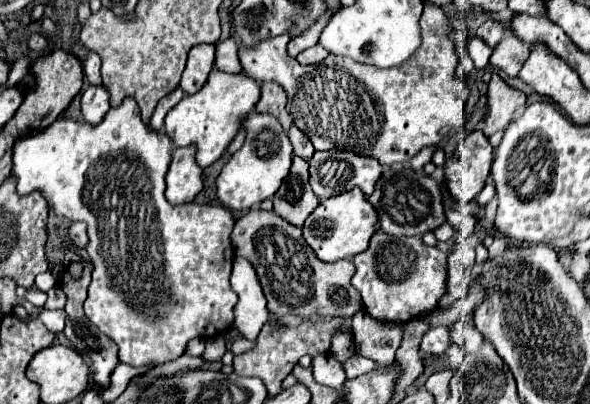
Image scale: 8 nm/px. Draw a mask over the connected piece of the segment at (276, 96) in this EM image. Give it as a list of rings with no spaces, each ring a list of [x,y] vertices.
[[[269,81],[269,83],[261,85],[261,99],[259,99],[255,109],[259,113],[269,113],[269,115],[277,117],[279,123],[285,129],[289,129],[291,127],[291,117],[285,111],[285,105],[287,105],[287,95],[285,95],[285,91],[277,83]]]

